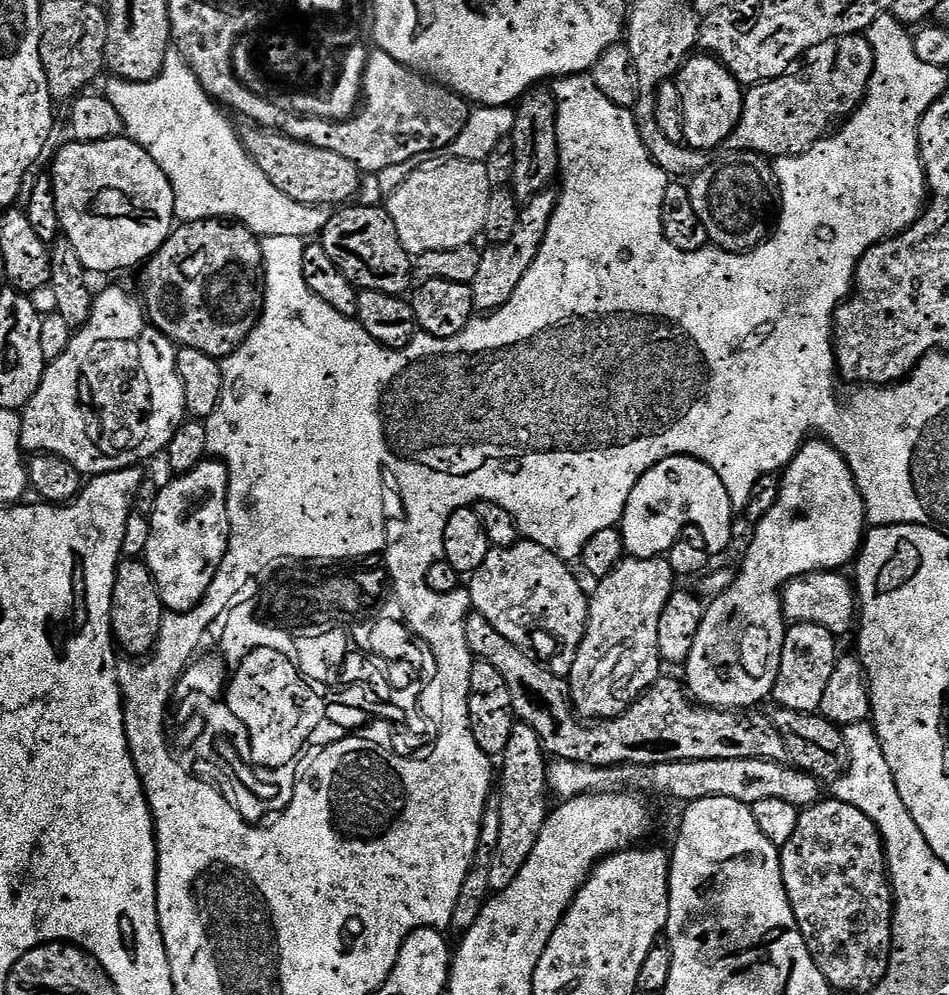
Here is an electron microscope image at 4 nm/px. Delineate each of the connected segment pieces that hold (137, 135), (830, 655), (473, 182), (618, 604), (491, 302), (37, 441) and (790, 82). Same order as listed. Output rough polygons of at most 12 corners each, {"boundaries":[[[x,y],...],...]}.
{"boundaries":[[[179,52],[106,95],[174,190],[177,221],[316,238]],[[793,623],[780,645],[771,699],[819,713],[837,637]],[[483,163],[413,167],[386,211],[415,258],[481,235]],[[665,557],[590,592],[566,673],[575,715],[614,718],[661,679]],[[557,193],[519,209],[504,244],[485,247],[471,282],[472,307],[501,308],[534,262]],[[124,288],[18,420],[25,453],[85,477],[165,451],[178,348]],[[860,34],[745,91],[727,151],[797,156],[860,106]]]}

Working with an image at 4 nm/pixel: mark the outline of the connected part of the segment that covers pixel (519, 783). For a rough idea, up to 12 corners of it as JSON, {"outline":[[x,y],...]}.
{"outline":[[513,723],[488,887],[510,886],[550,811],[546,753]]}

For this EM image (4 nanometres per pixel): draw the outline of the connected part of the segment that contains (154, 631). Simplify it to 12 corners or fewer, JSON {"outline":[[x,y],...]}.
{"outline":[[123,559],[112,638],[128,658],[155,647],[166,609],[147,565]]}

